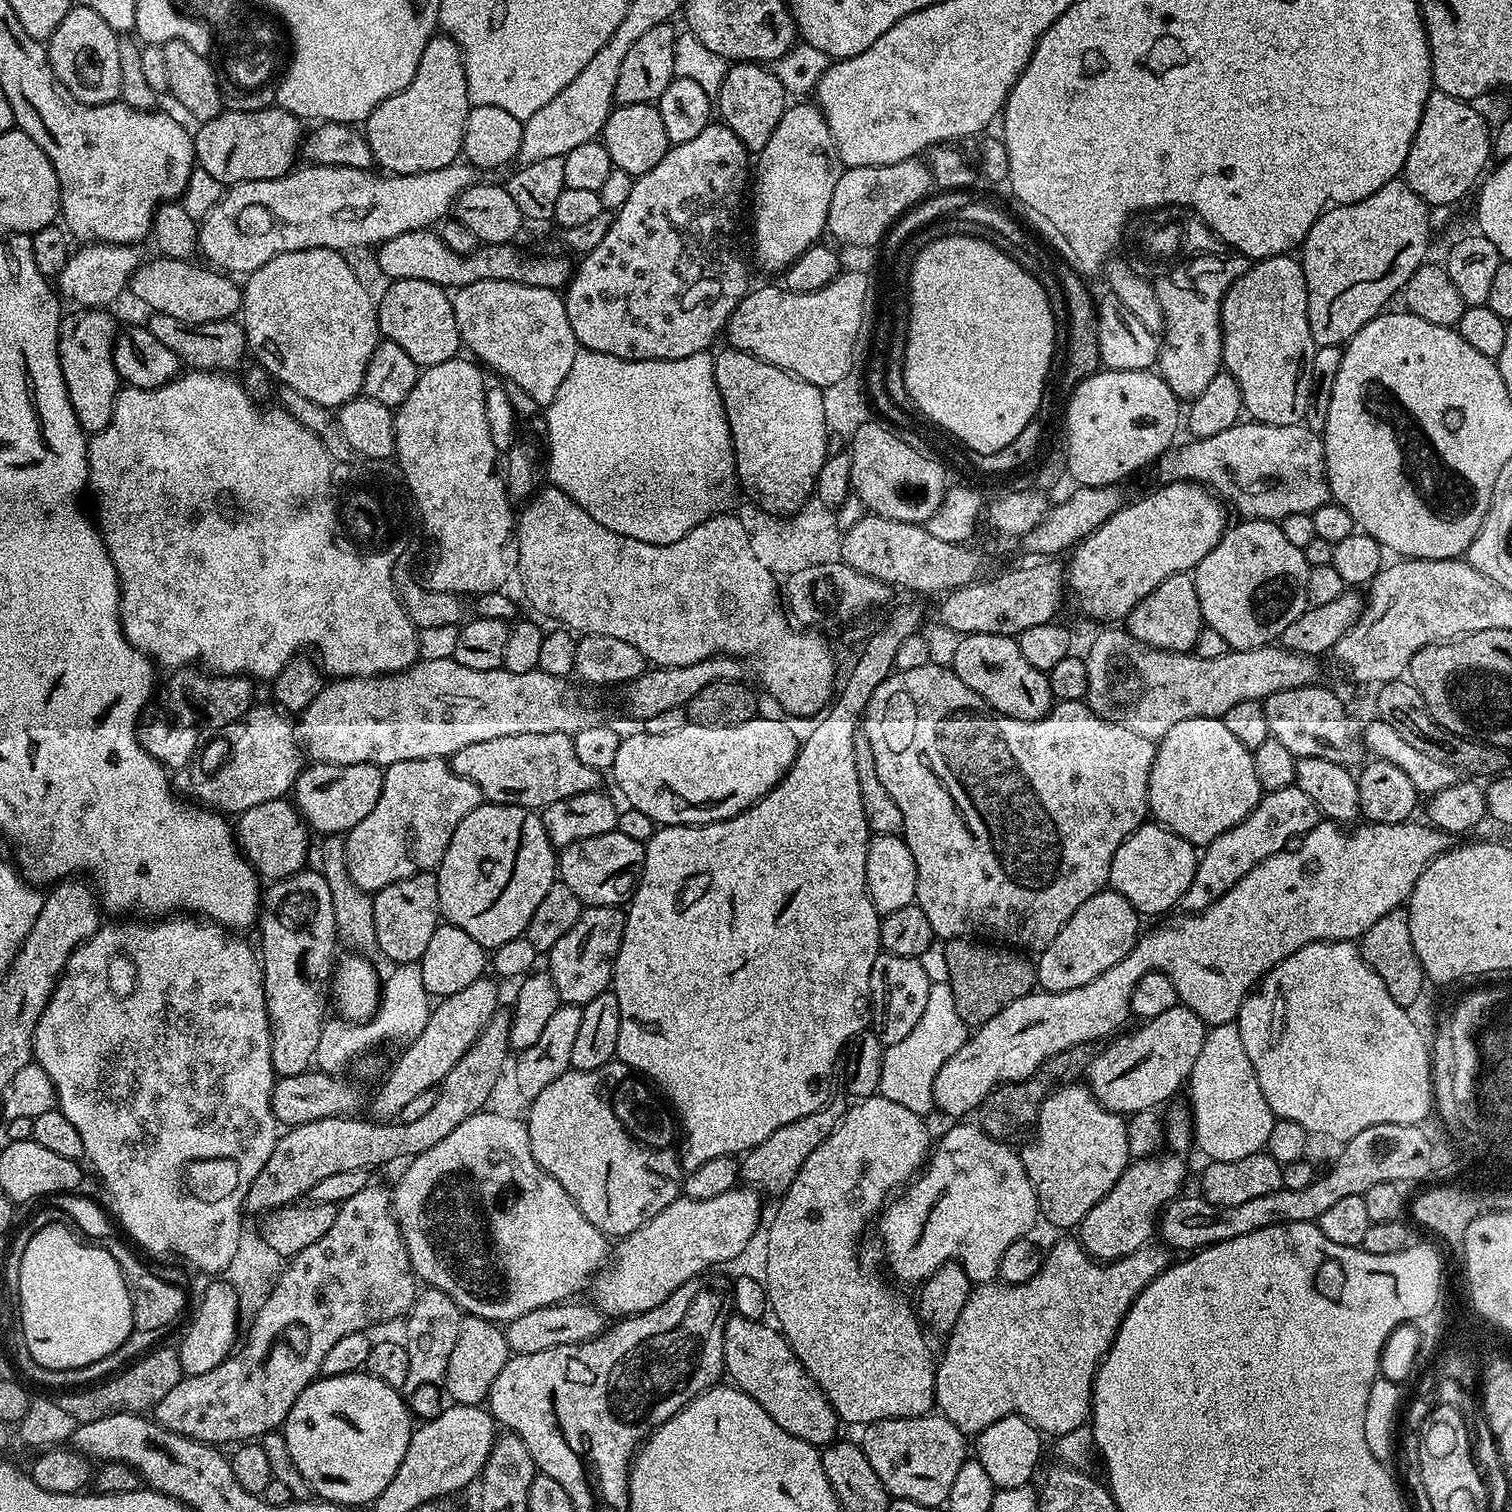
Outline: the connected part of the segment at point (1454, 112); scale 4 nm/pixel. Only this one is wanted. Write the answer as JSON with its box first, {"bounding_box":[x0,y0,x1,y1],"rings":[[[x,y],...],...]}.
{"bounding_box":[1402,90,1491,206],"rings":[[[1434,90],[1428,95],[1424,113],[1418,122],[1410,154],[1404,163],[1402,178],[1425,204],[1452,206],[1455,205],[1455,200],[1462,199],[1471,190],[1472,183],[1474,188],[1482,173],[1489,167],[1488,160],[1490,161],[1491,156],[1490,128],[1488,132],[1488,124],[1480,117],[1476,106]]]}

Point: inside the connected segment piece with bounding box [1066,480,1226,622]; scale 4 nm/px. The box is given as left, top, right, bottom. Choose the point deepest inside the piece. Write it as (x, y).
(1170, 531)

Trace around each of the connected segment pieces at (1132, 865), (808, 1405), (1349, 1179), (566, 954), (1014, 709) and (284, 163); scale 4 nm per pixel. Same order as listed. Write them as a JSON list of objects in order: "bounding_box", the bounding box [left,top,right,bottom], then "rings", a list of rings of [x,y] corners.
[{"bounding_box":[1108,822,1198,916],"rings":[[[1155,822],[1141,824],[1134,834],[1124,839],[1124,844],[1118,846],[1114,854],[1114,862],[1110,866],[1110,878],[1108,879],[1111,891],[1122,894],[1134,906],[1137,912],[1148,916],[1160,916],[1163,912],[1175,909],[1180,899],[1186,894],[1190,882],[1196,873],[1196,861],[1198,859],[1197,845],[1191,844],[1189,840],[1183,840],[1178,834],[1174,834],[1169,828]]]},{"bounding_box":[724,1315,837,1446],"rings":[[[729,1315],[728,1325],[724,1331],[724,1371],[727,1379],[741,1392],[745,1392],[786,1434],[794,1434],[794,1438],[802,1438],[807,1444],[827,1446],[837,1439],[836,1409],[828,1401],[828,1395],[816,1384],[816,1380],[805,1370],[800,1359],[794,1354],[790,1342],[785,1338],[779,1327],[758,1320],[748,1320],[744,1316]]]},{"bounding_box":[1158,1124,1434,1250],"rings":[[[1419,1124],[1366,1126],[1362,1134],[1354,1134],[1354,1138],[1350,1138],[1341,1148],[1344,1149],[1337,1154],[1332,1169],[1302,1190],[1279,1188],[1274,1190],[1274,1194],[1262,1194],[1262,1198],[1253,1198],[1251,1202],[1242,1202],[1242,1206],[1233,1208],[1219,1208],[1199,1195],[1181,1194],[1160,1213],[1158,1236],[1173,1249],[1199,1250],[1210,1244],[1221,1244],[1230,1238],[1250,1234],[1254,1230],[1262,1230],[1266,1226],[1307,1220],[1316,1222],[1322,1214],[1326,1214],[1327,1208],[1335,1206],[1341,1198],[1363,1196],[1370,1186],[1378,1186],[1378,1182],[1419,1182],[1434,1163],[1429,1133]]]},{"bounding_box":[546,904,625,1004],"rings":[[[607,904],[588,906],[581,911],[578,922],[554,942],[546,954],[547,971],[552,973],[558,986],[558,994],[565,1004],[590,1003],[598,994],[609,991],[612,982],[612,967],[622,946],[625,913],[619,907]]]},{"bounding_box":[950,632,1054,720],"rings":[[[974,632],[965,635],[961,640],[964,641],[957,646],[950,667],[958,678],[962,678],[962,682],[966,682],[966,686],[970,686],[970,690],[974,690],[974,694],[981,696],[996,712],[1006,714],[1015,720],[1041,720],[1052,711],[1054,697],[1048,685],[1047,675],[1030,666],[1030,662],[1026,662],[1020,649],[1019,639]]]},{"bounding_box":[195,106,302,186],"rings":[[[269,106],[257,112],[221,111],[213,120],[203,121],[195,129],[196,164],[218,178],[225,186],[242,182],[258,182],[282,178],[293,171],[302,148],[301,121],[279,106]]]}]

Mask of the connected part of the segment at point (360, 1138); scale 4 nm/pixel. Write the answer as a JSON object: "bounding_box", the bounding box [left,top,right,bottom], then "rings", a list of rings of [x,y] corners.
{"bounding_box":[243,1010,512,1214],"rings":[[[497,1010],[486,1022],[476,1041],[454,1062],[454,1070],[435,1089],[434,1104],[426,1114],[413,1121],[371,1122],[354,1120],[347,1115],[322,1118],[289,1127],[277,1139],[266,1166],[258,1170],[258,1178],[250,1182],[250,1190],[244,1199],[243,1211],[266,1214],[274,1208],[281,1208],[301,1198],[307,1197],[315,1184],[322,1182],[329,1174],[342,1174],[342,1170],[373,1170],[379,1164],[391,1160],[407,1161],[413,1156],[421,1156],[426,1150],[438,1146],[450,1130],[458,1130],[466,1118],[481,1111],[487,1105],[495,1080],[509,1063],[510,1030],[512,1014],[508,1010]]]}

